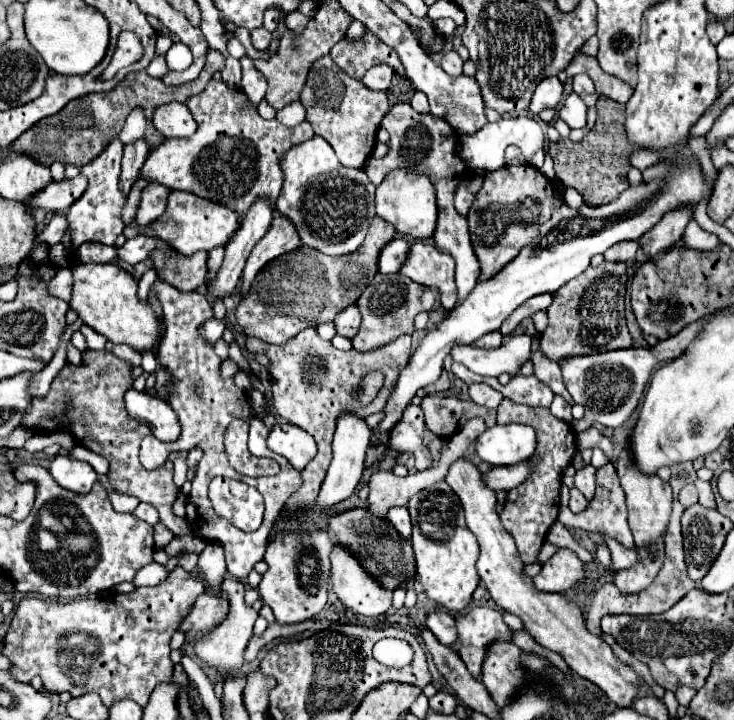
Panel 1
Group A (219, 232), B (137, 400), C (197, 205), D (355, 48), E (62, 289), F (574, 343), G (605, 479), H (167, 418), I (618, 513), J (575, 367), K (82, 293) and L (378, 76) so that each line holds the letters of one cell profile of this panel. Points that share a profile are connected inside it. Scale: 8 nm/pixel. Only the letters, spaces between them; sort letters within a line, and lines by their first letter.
A C
B H
D
E
F
G I
J
K
L

